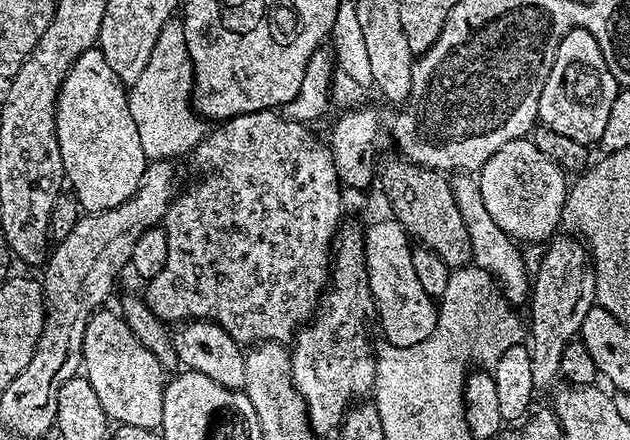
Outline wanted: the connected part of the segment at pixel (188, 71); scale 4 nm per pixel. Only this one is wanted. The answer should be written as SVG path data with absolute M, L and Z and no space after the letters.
M172 17L164 25L163 31L160 32L147 67L143 69L143 73L139 75L139 79L134 85L130 86L127 93L129 110L135 121L135 129L139 134L139 143L143 146L146 160L172 160L177 158L177 155L188 154L206 136L206 122L192 106L192 92L193 64L190 52L187 51L185 27L180 20Z

